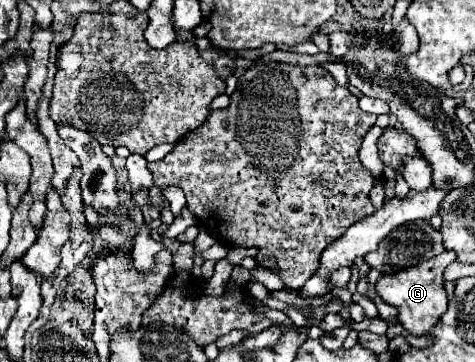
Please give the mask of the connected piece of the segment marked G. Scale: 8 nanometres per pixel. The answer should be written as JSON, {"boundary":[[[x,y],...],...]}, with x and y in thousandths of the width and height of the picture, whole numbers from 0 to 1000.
{"boundary":[[[933,693],[928,704],[886,721],[869,738],[844,743],[836,754],[819,754],[806,760],[794,782],[789,798],[802,815],[802,826],[827,848],[836,848],[840,859],[840,892],[865,914],[869,925],[895,925],[903,914],[903,903],[912,903],[912,892],[920,892],[920,881],[937,865],[941,848],[941,809],[933,798],[933,749],[945,727],[958,721],[962,704],[954,704],[954,693]]]}

